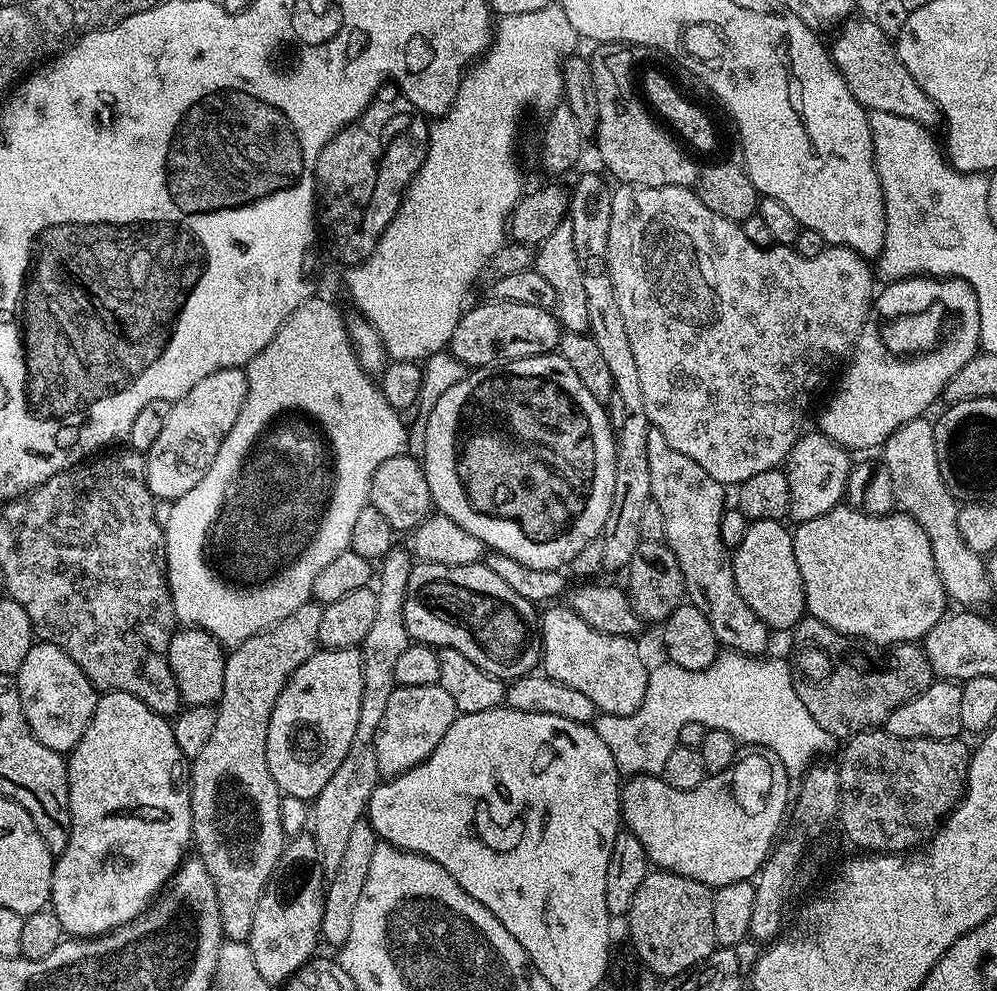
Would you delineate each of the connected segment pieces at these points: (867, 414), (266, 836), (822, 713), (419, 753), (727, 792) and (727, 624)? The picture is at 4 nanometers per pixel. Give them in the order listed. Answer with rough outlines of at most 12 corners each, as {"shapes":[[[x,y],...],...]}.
{"shapes":[[[965,280],[883,285],[820,412],[879,449],[976,355]],[[298,606],[227,653],[190,764],[192,838],[247,941],[284,853],[270,714],[318,650]],[[791,629],[794,690],[837,738],[887,725],[934,679],[919,643]],[[439,684],[397,686],[376,735],[381,777],[418,766],[458,713]],[[756,748],[694,790],[633,776],[622,824],[657,869],[752,880],[790,777]],[[650,430],[651,503],[687,599],[725,649],[770,629],[724,549],[725,485]]]}

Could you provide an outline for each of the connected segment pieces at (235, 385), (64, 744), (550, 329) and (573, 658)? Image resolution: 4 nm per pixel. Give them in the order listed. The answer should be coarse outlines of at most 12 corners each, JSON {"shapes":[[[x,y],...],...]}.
{"shapes":[[[218,370],[171,401],[144,456],[153,497],[186,494],[214,462],[248,393]],[[36,642],[14,679],[34,738],[71,753],[98,689]],[[489,299],[448,348],[469,369],[560,347],[549,309]],[[571,607],[538,616],[543,675],[606,716],[646,698],[631,636],[602,634]]]}

